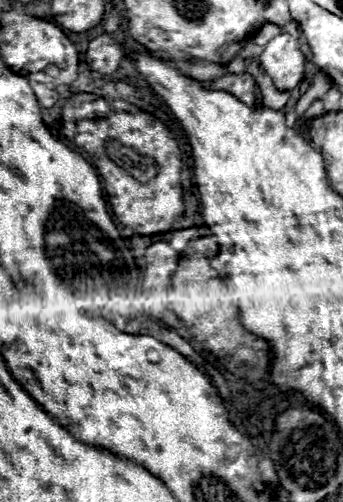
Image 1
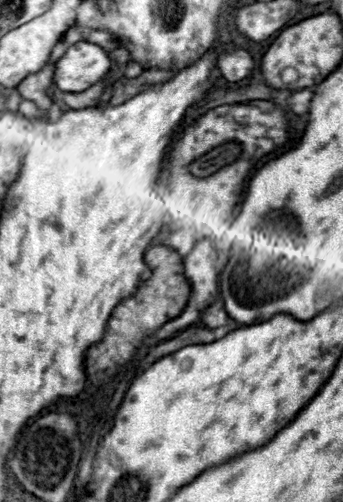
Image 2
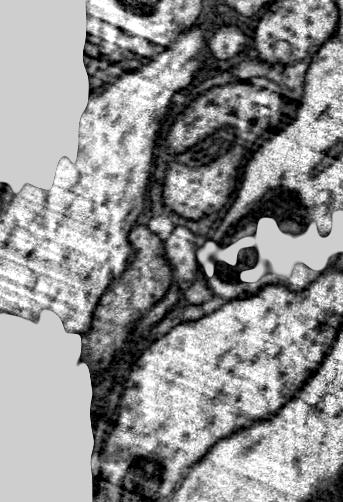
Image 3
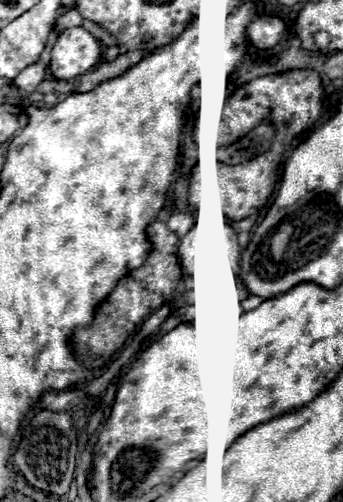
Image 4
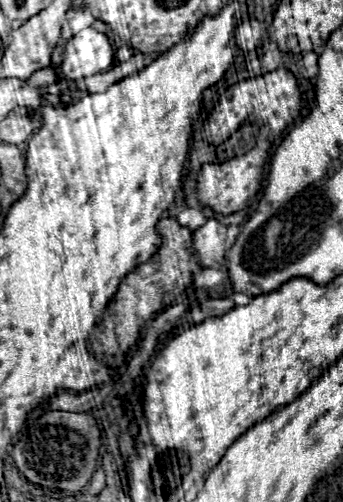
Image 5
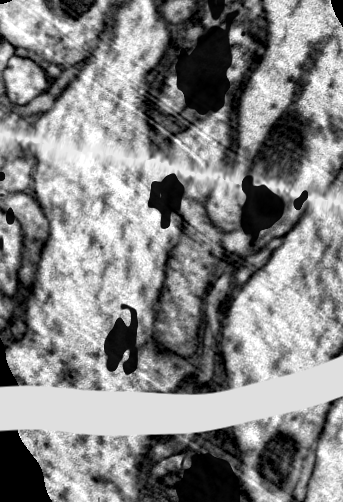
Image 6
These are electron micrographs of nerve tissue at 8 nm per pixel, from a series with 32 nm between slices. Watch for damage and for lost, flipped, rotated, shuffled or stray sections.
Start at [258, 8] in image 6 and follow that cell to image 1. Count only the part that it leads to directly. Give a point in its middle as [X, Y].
[45, 97]

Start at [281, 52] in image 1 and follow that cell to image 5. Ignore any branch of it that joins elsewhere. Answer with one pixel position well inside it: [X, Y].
[88, 54]

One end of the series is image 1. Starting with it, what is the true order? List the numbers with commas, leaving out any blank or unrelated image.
1, 2, 3, 4, 5, 6

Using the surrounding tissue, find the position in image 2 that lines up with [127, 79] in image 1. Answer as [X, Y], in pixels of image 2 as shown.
[214, 86]

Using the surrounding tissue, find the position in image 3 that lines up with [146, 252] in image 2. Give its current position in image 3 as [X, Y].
[129, 236]

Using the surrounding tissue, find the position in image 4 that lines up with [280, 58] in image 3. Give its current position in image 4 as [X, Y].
[319, 48]

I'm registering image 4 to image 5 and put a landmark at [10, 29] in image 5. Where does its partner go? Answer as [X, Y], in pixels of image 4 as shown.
[4, 25]

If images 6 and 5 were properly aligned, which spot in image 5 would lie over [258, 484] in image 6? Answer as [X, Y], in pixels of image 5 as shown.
[146, 479]

